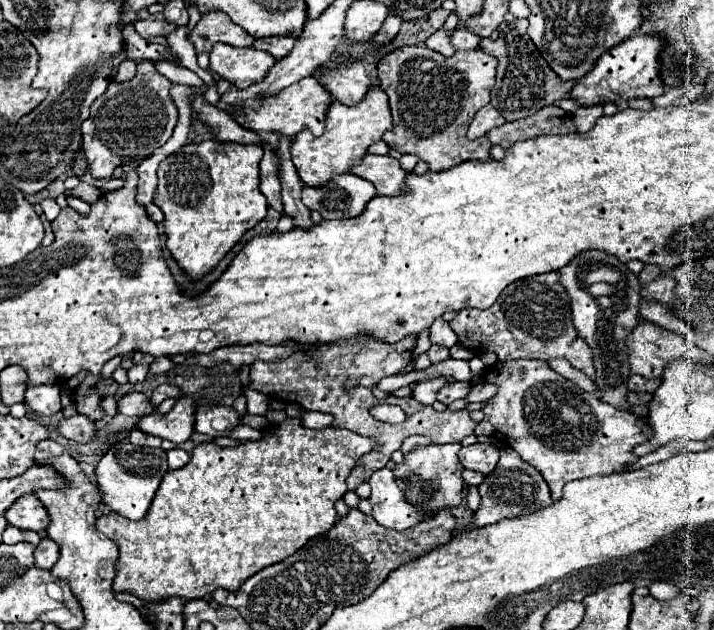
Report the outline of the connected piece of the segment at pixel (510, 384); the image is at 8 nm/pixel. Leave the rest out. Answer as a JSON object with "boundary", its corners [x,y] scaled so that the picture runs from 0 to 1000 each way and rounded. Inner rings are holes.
{"boundary":[[[696,575],[679,584],[674,600],[693,610],[696,625],[679,638],[679,663],[668,673],[665,689],[693,692],[724,714],[735,733],[761,752],[775,794],[786,790],[789,771],[800,762],[870,749],[881,737],[889,737],[887,708],[912,695],[915,679],[895,660],[814,622],[808,610],[780,594],[769,575]]]}

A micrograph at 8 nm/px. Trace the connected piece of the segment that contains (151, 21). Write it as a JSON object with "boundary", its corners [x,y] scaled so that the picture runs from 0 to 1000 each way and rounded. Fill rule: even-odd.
{"boundary":[[[211,22],[211,25],[203,29],[203,32],[186,35],[186,44],[192,48],[192,54],[195,54],[197,60],[206,63],[206,60],[211,60],[211,57],[234,57],[234,54],[245,44],[245,38],[234,38],[225,22]]]}

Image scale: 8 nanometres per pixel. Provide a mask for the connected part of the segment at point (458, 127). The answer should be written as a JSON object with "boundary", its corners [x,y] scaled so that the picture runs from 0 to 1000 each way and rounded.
{"boundary":[[[564,73],[536,89],[528,98],[528,130],[531,140],[545,152],[545,168],[550,181],[550,206],[539,210],[536,222],[562,244],[587,248],[592,257],[601,260],[601,270],[606,273],[629,270],[654,254],[685,257],[688,254],[685,241],[690,229],[685,229],[682,219],[654,222],[651,210],[665,178],[679,165],[685,165],[685,143],[693,130],[693,108],[696,108],[696,92],[679,86],[674,76],[662,83],[637,83],[632,92],[623,92],[612,83],[604,83],[595,73]]]}

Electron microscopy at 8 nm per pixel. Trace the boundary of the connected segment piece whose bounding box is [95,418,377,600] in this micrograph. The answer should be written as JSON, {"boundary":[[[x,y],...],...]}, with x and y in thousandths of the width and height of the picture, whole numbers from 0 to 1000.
{"boundary":[[[399,663],[394,673],[377,673],[366,686],[368,686],[368,692],[363,698],[357,698],[357,702],[346,698],[346,702],[338,702],[335,708],[326,708],[326,711],[310,711],[310,708],[304,708],[298,702],[276,705],[270,711],[268,730],[256,743],[237,746],[228,756],[228,765],[225,765],[217,790],[211,797],[211,806],[209,806],[209,813],[206,813],[206,819],[200,825],[186,829],[186,825],[178,825],[169,816],[161,816],[161,813],[144,816],[141,822],[136,822],[133,835],[147,851],[153,851],[167,870],[167,886],[164,886],[164,895],[161,895],[164,914],[161,914],[161,924],[158,924],[158,937],[161,940],[181,940],[181,943],[189,943],[192,949],[200,949],[200,952],[231,952],[231,949],[239,949],[239,946],[270,952],[270,949],[284,949],[284,946],[296,943],[304,933],[332,937],[349,914],[360,911],[366,902],[371,902],[371,898],[377,898],[382,892],[399,889],[402,883],[416,876],[433,854],[438,854],[444,848],[452,848],[461,838],[466,838],[466,832],[472,829],[469,797],[486,781],[483,759],[494,746],[500,727],[508,724],[511,717],[520,717],[528,702],[522,695],[503,692],[503,689],[494,689],[494,686],[478,683],[478,679],[464,679],[464,676],[452,679],[452,683],[433,683],[433,679],[427,679],[422,673],[419,663]]]}

